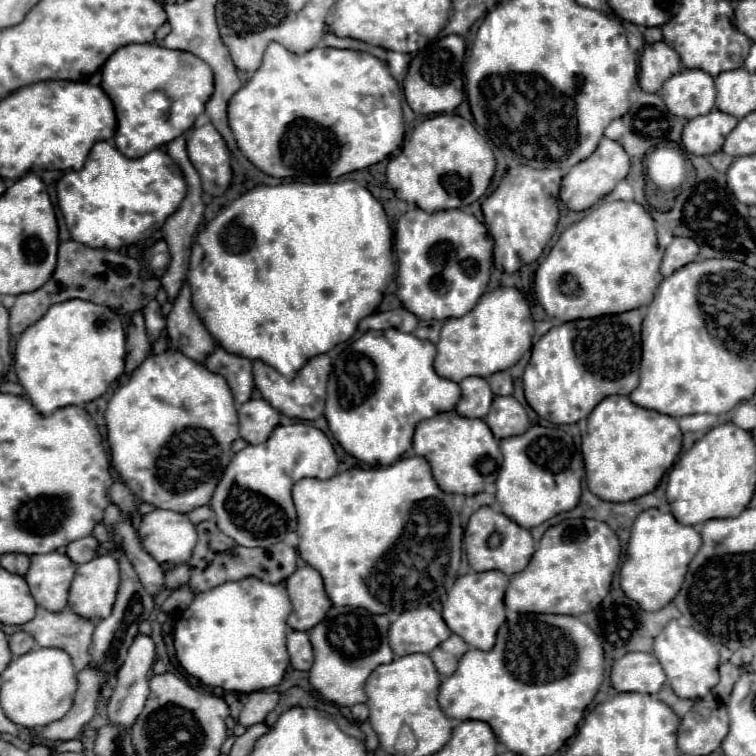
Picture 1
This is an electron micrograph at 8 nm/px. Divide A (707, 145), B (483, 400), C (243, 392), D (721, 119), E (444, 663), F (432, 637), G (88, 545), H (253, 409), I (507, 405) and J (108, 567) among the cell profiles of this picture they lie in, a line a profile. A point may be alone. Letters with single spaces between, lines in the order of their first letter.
A D
B
C
E
F
G
H
I
J

